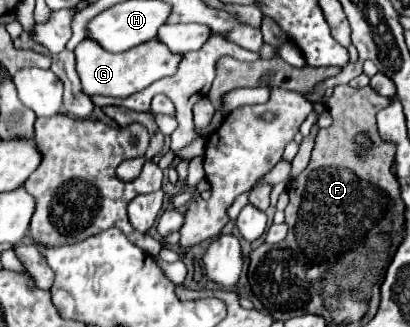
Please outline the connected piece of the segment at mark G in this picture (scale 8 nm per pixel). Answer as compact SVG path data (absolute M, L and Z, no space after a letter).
M83 40L75 48L75 54L77 54L75 70L81 80L81 90L87 96L115 96L115 98L127 98L127 96L143 90L145 86L153 84L159 78L173 76L177 72L177 64L181 60L179 54L173 54L167 46L163 46L161 42L155 42L155 40L133 46L131 50L125 50L121 54L109 54L107 50L101 50L101 46L97 46L97 42Z

